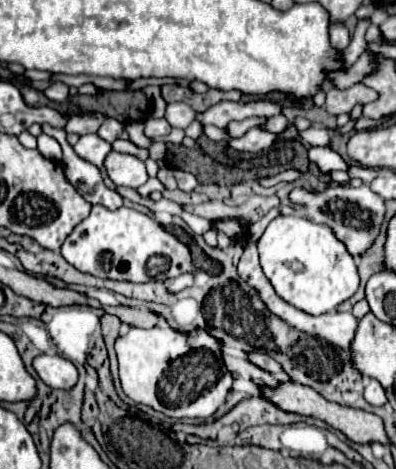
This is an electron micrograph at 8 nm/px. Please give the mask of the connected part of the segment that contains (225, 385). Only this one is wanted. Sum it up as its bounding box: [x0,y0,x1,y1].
[116,327,232,419]

